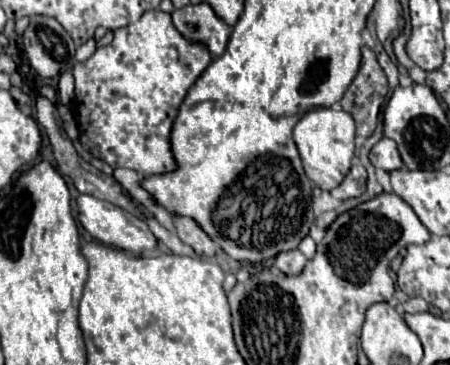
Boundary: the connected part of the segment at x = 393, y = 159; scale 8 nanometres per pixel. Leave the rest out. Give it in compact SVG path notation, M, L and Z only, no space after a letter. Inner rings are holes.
M381 138L373 148L371 148L371 164L375 168L383 168L387 172L391 170L397 170L403 166L403 160L399 156L399 150L397 150L397 144L389 138Z

